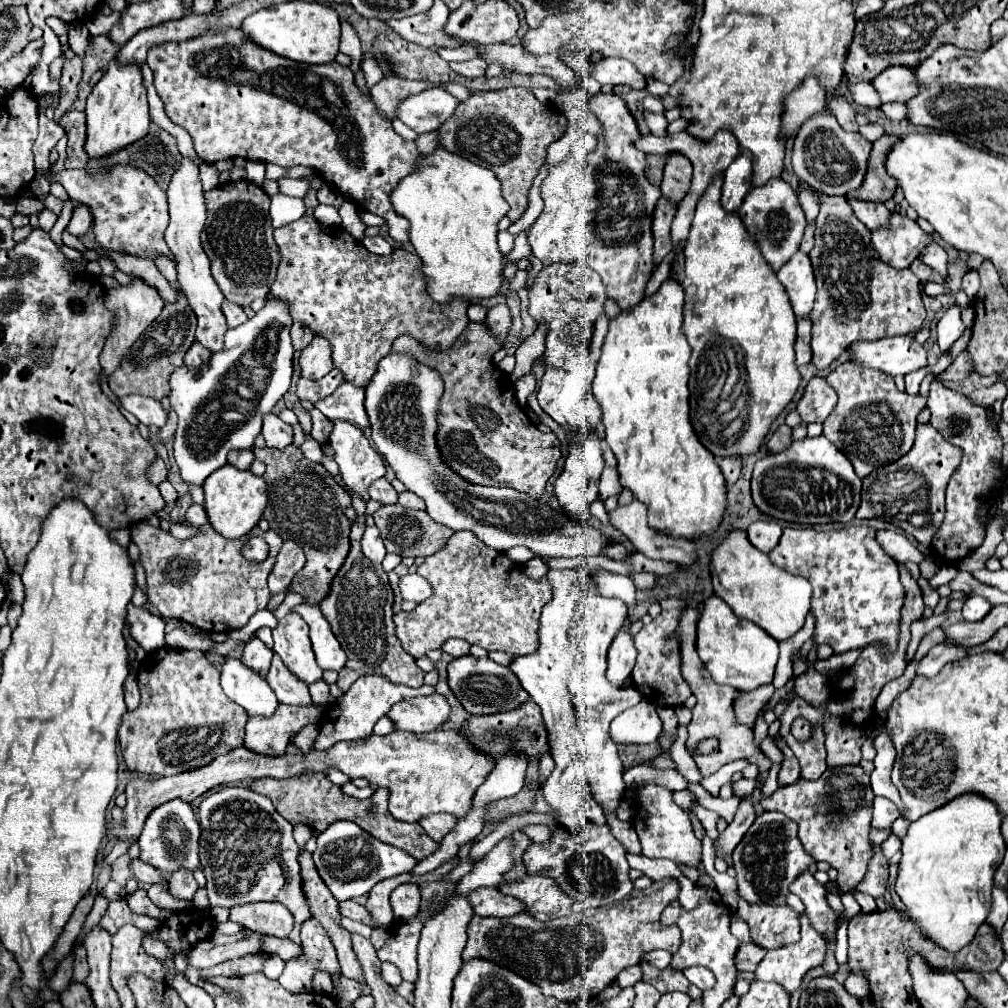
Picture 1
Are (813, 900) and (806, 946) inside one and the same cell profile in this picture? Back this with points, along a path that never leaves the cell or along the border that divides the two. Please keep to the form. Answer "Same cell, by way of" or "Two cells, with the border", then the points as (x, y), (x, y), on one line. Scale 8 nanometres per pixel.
Two cells, with the border (805, 913), (812, 926), (821, 935), (826, 936), (827, 953), (825, 953), (825, 960), (822, 965)

